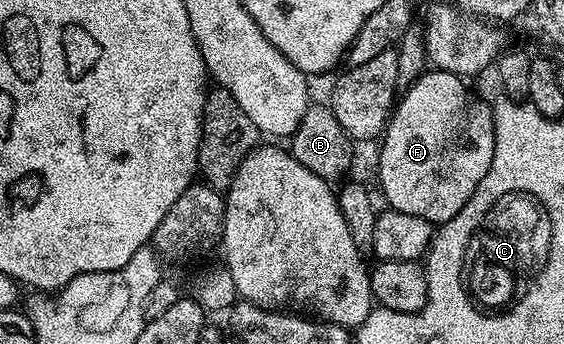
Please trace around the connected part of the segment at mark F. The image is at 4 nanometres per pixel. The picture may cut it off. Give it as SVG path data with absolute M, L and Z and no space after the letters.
M428 69L394 103L387 129L381 135L383 147L379 150L379 186L390 209L421 216L432 224L453 220L461 208L477 192L485 172L489 172L495 151L495 115L458 74Z

